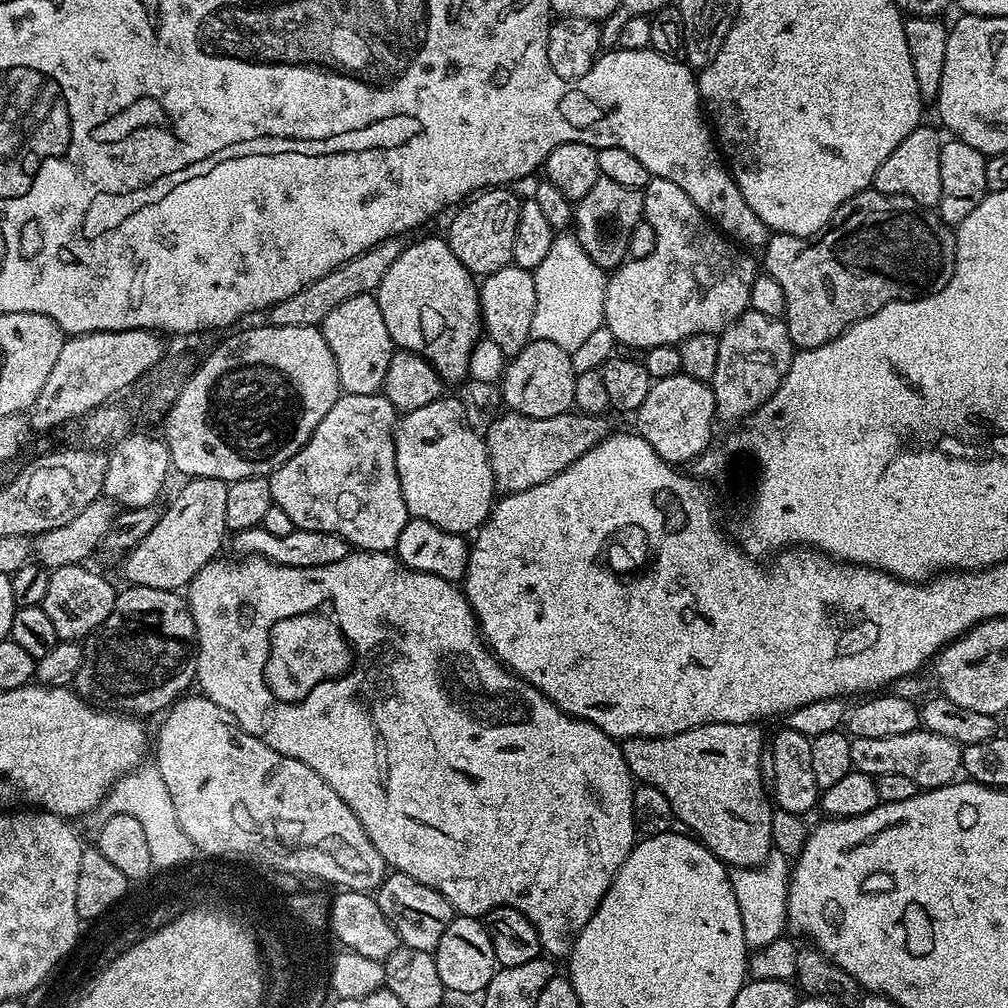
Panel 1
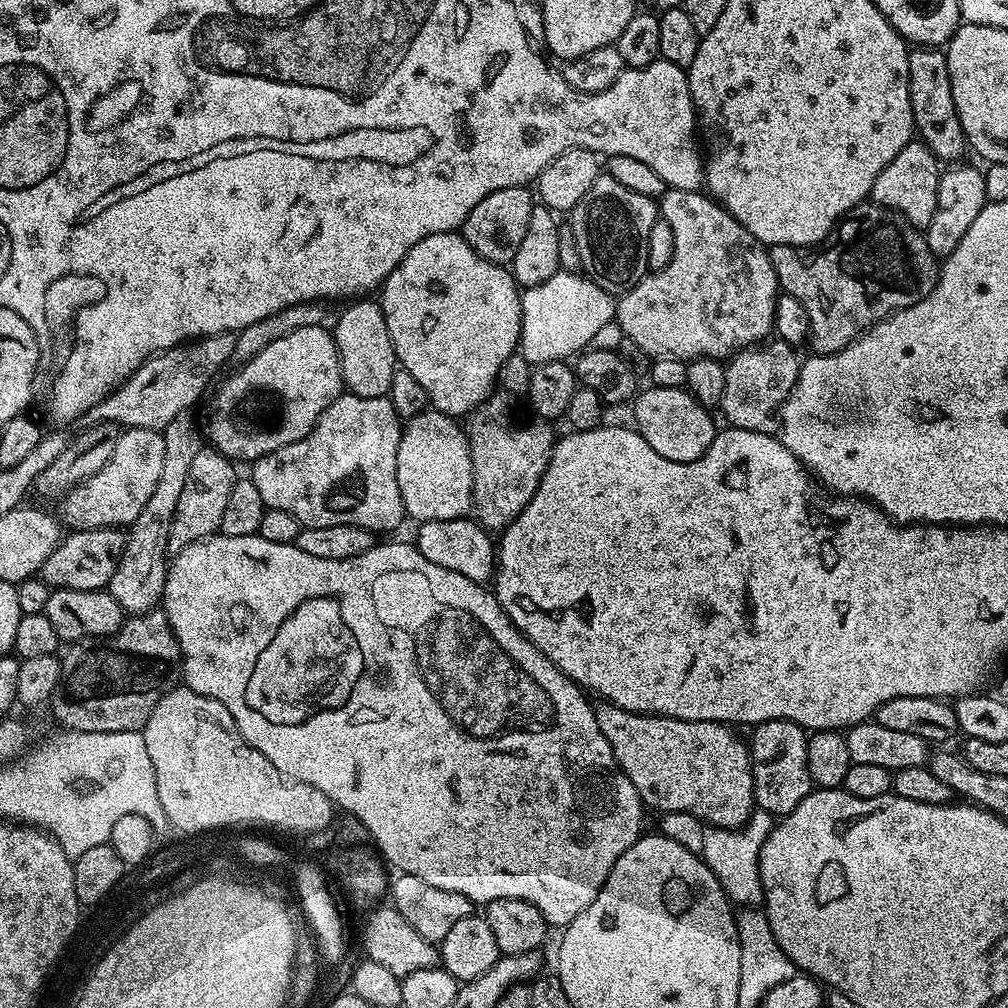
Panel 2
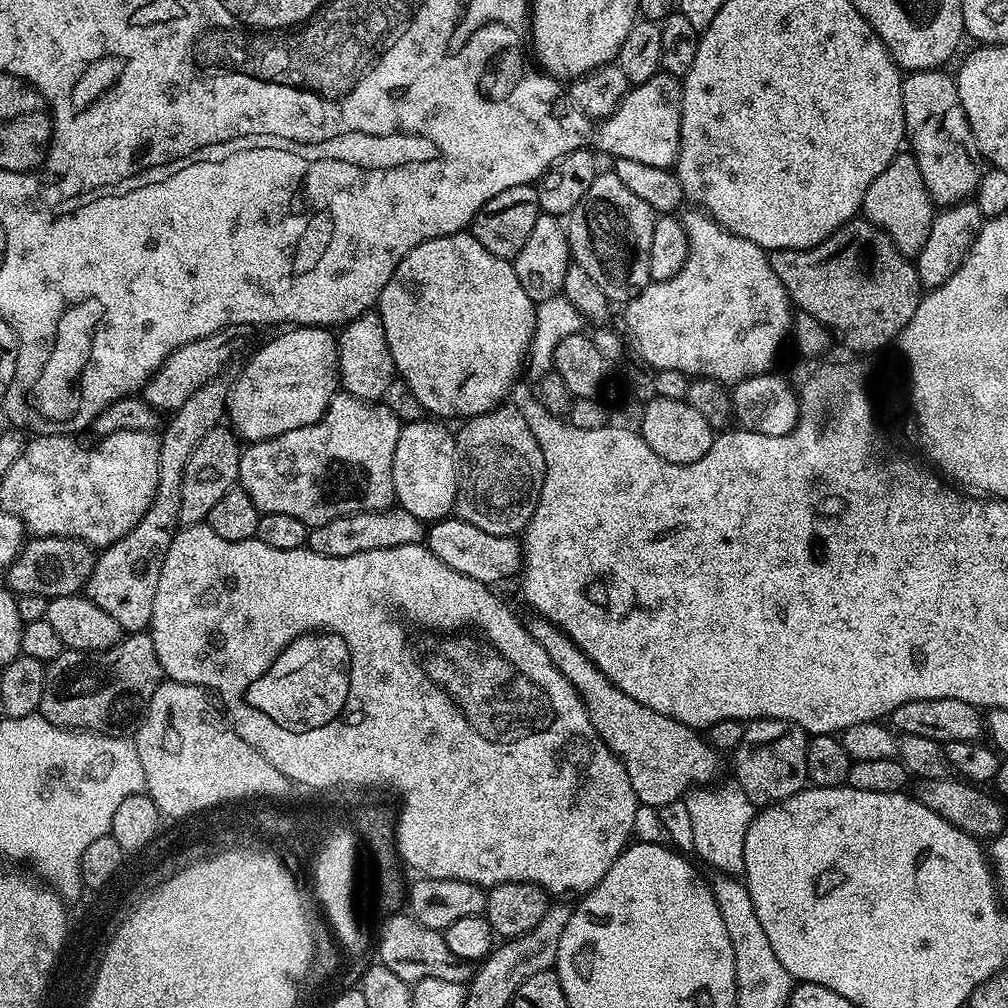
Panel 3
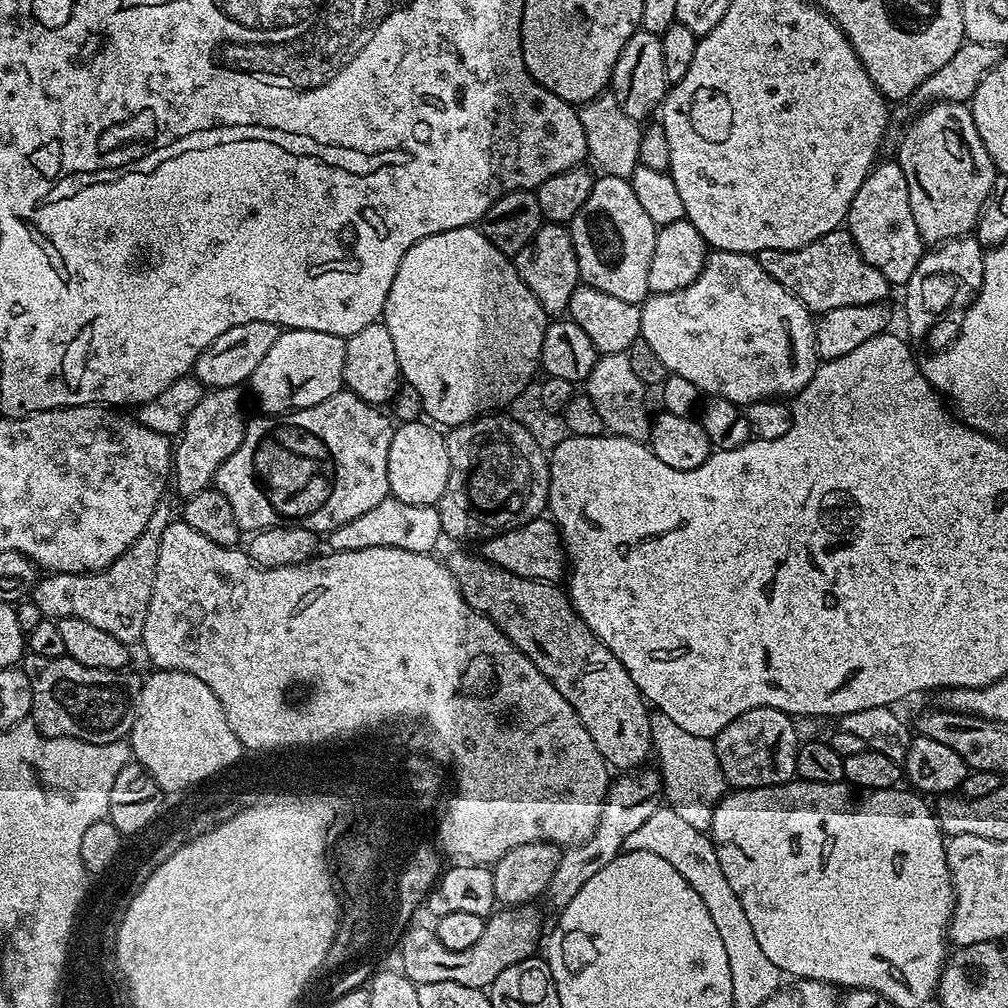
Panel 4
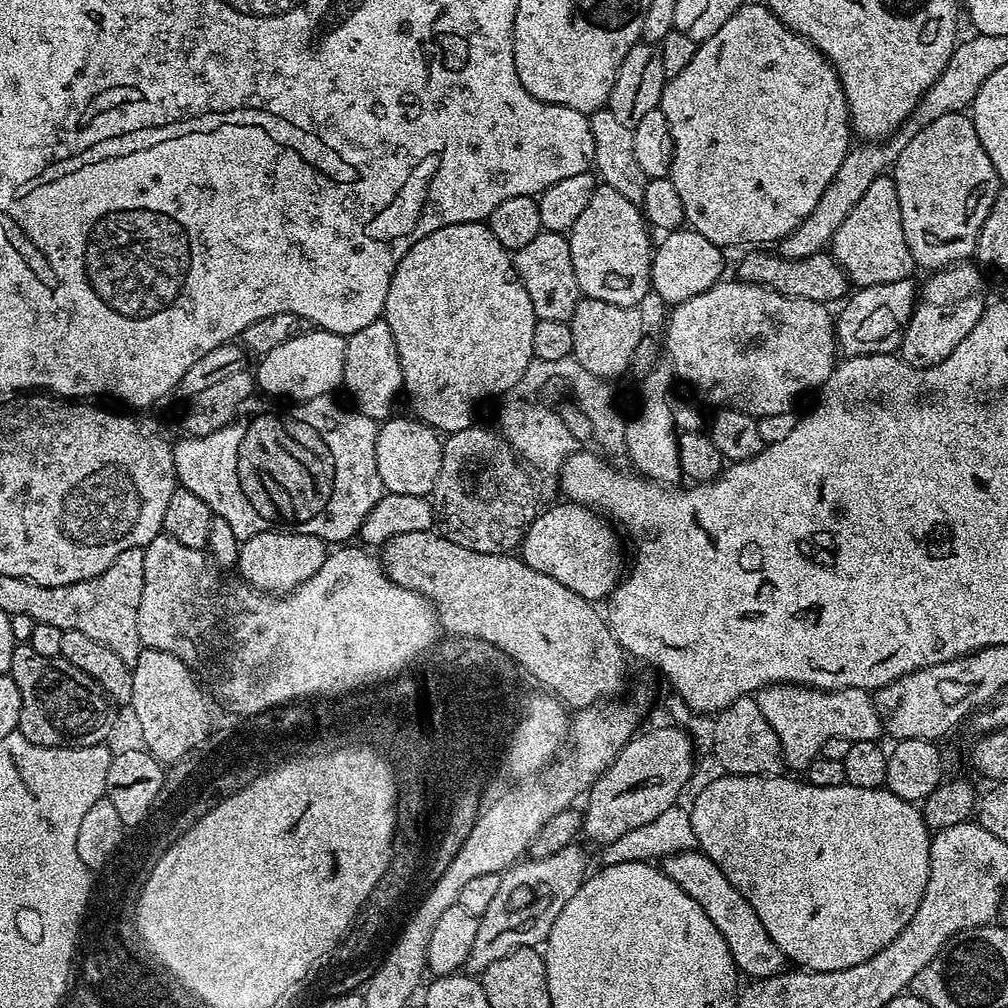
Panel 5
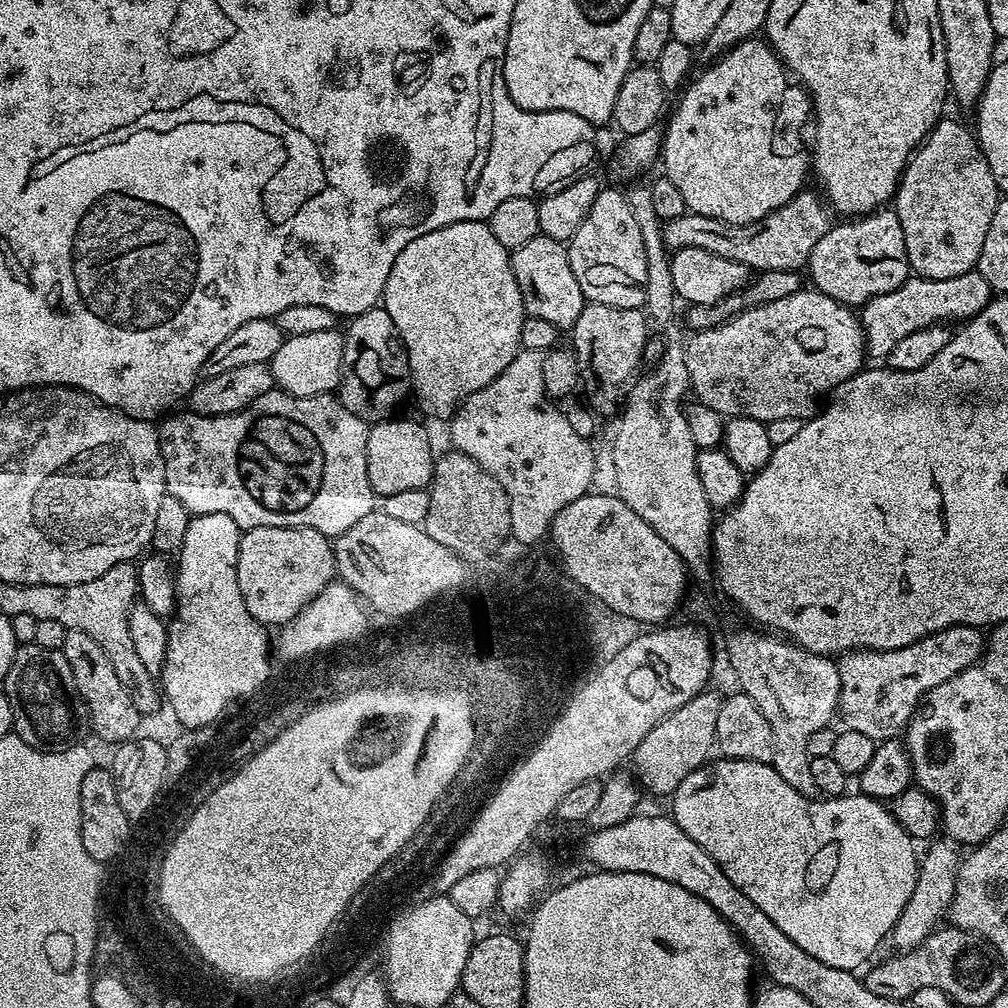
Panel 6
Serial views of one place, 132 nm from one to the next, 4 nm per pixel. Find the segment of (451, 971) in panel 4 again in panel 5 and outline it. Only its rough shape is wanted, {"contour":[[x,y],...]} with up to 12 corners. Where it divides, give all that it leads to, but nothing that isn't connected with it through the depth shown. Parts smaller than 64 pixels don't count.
{"contour":[[579,843],[501,875],[466,965],[547,941],[589,875]]}

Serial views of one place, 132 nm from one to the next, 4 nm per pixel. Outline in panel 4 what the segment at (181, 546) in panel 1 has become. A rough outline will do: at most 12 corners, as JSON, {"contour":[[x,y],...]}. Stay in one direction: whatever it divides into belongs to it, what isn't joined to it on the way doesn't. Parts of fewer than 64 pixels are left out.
{"contour":[[239,387],[205,391],[174,444],[174,488],[209,487],[244,440]]}

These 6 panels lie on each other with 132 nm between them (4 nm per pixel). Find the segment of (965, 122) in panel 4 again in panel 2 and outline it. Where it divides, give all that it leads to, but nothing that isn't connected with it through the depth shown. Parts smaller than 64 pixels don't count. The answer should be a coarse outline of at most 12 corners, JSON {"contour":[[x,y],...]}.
{"contour":[[945,49],[908,54],[919,139],[941,162],[966,152]]}

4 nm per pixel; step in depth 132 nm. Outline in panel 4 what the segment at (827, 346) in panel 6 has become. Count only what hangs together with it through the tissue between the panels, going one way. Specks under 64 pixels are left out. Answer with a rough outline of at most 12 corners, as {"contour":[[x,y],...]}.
{"contour":[[755,255],[649,295],[671,375],[741,406],[795,397],[816,320]]}

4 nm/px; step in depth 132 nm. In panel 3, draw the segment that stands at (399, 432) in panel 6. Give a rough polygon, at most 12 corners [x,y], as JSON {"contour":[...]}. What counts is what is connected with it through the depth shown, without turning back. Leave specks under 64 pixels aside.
{"contour":[[425,418],[394,446],[395,503],[425,522],[456,506],[456,437]]}

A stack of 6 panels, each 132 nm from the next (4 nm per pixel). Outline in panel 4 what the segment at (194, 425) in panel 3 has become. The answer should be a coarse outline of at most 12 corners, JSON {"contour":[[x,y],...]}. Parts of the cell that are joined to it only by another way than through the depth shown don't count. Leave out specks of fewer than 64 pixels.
{"contour":[[161,502],[114,562],[53,572],[30,599],[46,618],[73,616],[139,645],[154,590]]}

